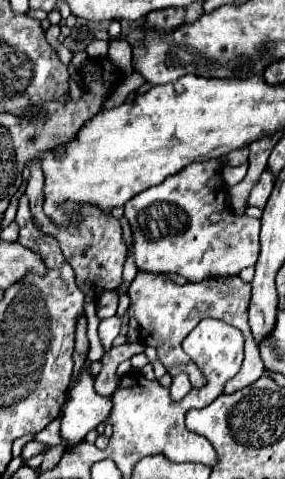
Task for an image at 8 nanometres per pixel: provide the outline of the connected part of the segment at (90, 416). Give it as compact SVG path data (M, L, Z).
M88 359L82 367L80 379L70 387L68 401L64 405L64 419L60 427L60 437L64 439L66 447L76 447L84 441L84 435L96 429L98 423L106 421L110 413L112 401L100 397L94 391L94 375L90 373Z

